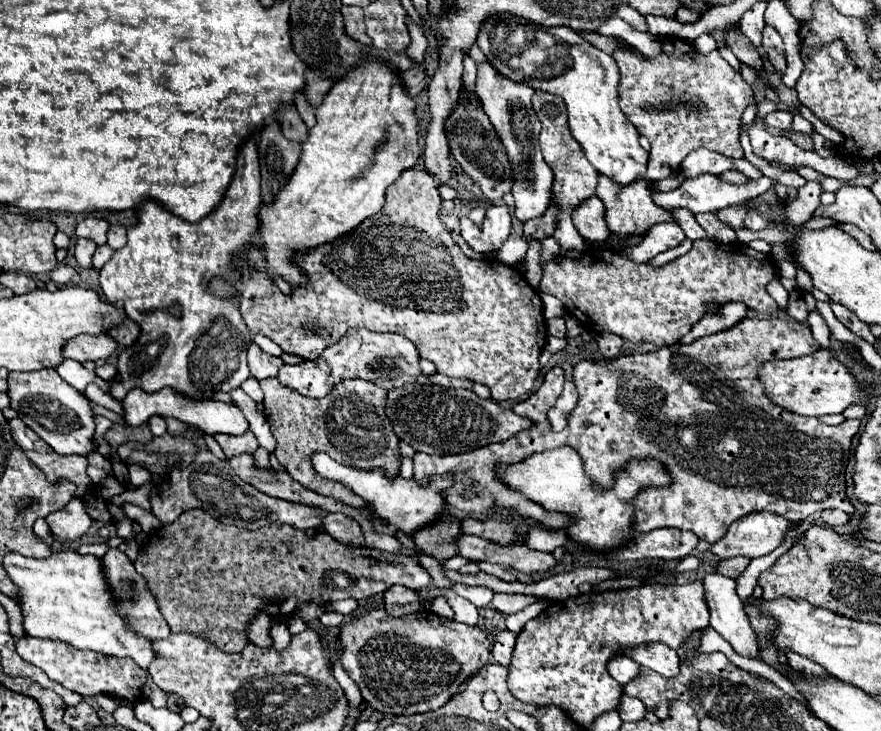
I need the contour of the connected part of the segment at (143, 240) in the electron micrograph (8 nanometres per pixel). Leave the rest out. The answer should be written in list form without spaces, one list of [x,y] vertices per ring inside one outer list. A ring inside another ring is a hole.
[[[250,139],[250,141],[246,141],[246,143],[240,147],[240,151],[238,151],[236,173],[234,173],[234,177],[232,177],[232,183],[230,183],[230,187],[228,187],[228,191],[226,191],[226,195],[224,195],[224,199],[222,199],[222,203],[220,203],[220,207],[216,207],[216,209],[214,209],[210,215],[206,215],[202,221],[198,221],[198,223],[188,223],[188,221],[184,221],[184,219],[172,217],[172,215],[166,213],[156,201],[144,201],[142,205],[138,205],[138,221],[140,221],[140,223],[128,229],[128,245],[122,247],[122,249],[118,249],[118,251],[114,253],[114,257],[100,269],[100,287],[102,287],[104,299],[106,299],[108,303],[124,301],[124,313],[126,313],[132,321],[136,321],[136,323],[140,325],[140,337],[134,341],[132,347],[122,349],[120,355],[118,355],[118,377],[120,377],[120,383],[118,383],[116,379],[110,379],[110,395],[112,395],[116,401],[122,401],[122,399],[126,397],[126,393],[128,393],[130,389],[136,389],[136,387],[142,389],[142,391],[146,391],[146,393],[156,393],[156,391],[164,389],[164,387],[170,387],[170,389],[174,389],[178,395],[184,395],[184,397],[188,397],[188,399],[212,399],[218,391],[230,393],[232,389],[240,387],[240,385],[250,377],[250,373],[248,373],[248,361],[246,361],[246,349],[248,349],[248,345],[252,343],[252,333],[250,333],[250,329],[246,327],[246,323],[242,321],[242,315],[240,315],[240,309],[238,309],[238,299],[236,299],[236,297],[220,299],[220,297],[216,297],[216,295],[212,295],[212,293],[208,291],[208,285],[210,285],[210,281],[212,281],[214,277],[220,277],[220,279],[224,279],[228,285],[232,285],[232,287],[236,287],[236,289],[240,287],[242,271],[244,271],[244,269],[238,267],[236,257],[244,257],[246,251],[248,251],[250,245],[252,245],[254,233],[256,233],[256,229],[258,229],[258,209],[260,209],[260,203],[262,203],[262,199],[260,199],[258,149],[256,149],[254,141]],[[174,305],[180,307],[180,313],[182,313],[180,317],[170,315],[170,309],[172,309]]]

